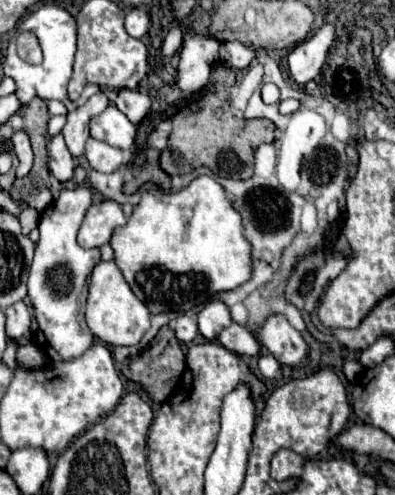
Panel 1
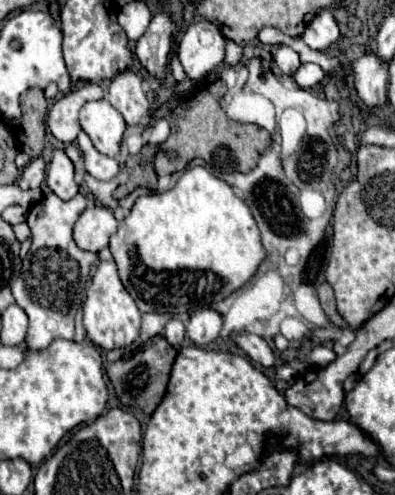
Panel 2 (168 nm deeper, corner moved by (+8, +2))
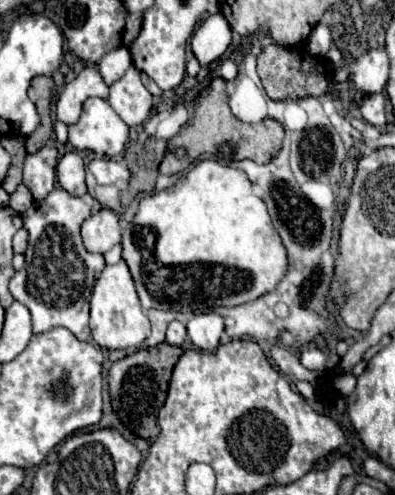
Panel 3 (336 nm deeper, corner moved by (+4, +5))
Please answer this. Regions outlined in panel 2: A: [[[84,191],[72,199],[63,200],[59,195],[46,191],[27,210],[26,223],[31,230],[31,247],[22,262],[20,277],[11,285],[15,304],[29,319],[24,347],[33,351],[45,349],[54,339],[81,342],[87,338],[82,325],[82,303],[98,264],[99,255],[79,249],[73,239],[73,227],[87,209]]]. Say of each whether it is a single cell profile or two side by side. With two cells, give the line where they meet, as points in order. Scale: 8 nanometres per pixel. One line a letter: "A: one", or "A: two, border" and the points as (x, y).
A: one

